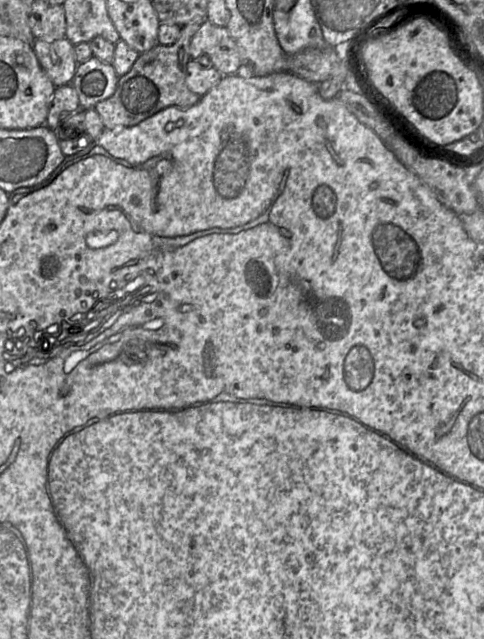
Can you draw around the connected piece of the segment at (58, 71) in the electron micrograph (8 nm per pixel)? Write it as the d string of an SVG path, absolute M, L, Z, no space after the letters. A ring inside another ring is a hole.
M66 38L59 40L35 39L33 51L55 87L70 84L77 68L74 45Z

